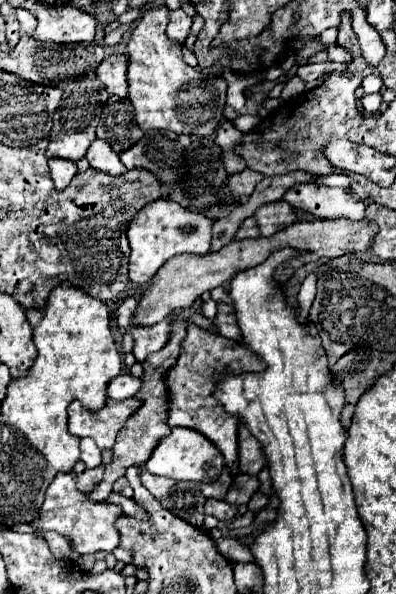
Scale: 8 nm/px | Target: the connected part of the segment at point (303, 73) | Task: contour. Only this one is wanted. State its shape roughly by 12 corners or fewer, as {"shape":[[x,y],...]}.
{"shape":[[312,63],[298,67],[298,77],[316,81],[324,73],[344,73],[344,63]]}

